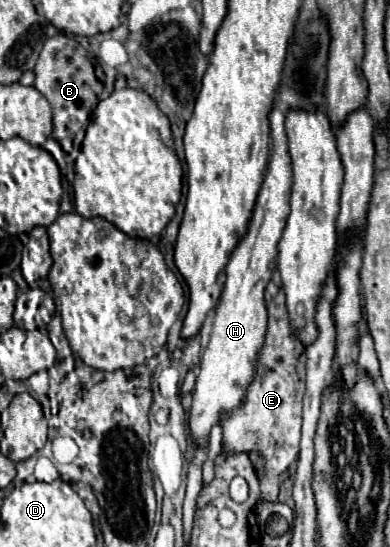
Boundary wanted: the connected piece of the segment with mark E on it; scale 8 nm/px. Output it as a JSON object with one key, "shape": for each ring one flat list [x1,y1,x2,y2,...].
{"shape":[[278,285,276,297,266,305,268,309,268,327,266,337,262,343,262,351,258,353,258,371,254,373,254,379,250,381,250,387,246,389,246,399,242,401,242,407,230,415,224,423,224,449,226,451,244,451,258,449,266,457,266,477,260,483,262,497,266,501,276,501,278,497,278,481,280,473,286,471,286,467,298,457,298,445,300,445,300,427,302,427,302,399,306,391,306,347,294,339,294,327,290,327,290,315,286,315,286,295,282,291,282,285]]}

